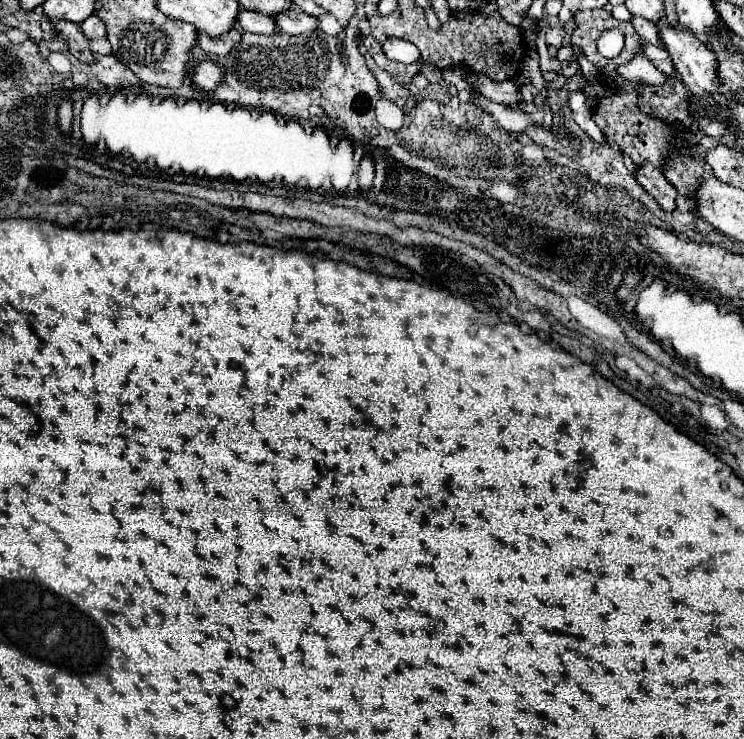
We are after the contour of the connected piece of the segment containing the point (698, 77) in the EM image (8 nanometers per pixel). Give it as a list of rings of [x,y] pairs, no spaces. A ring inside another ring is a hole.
[[[659,26],[659,36],[673,58],[679,78],[689,86],[695,96],[719,94],[721,80],[717,76],[717,56],[705,46],[697,46],[681,26]]]

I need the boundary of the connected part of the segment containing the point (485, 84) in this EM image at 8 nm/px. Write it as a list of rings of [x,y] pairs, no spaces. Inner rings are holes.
[[[469,74],[469,80],[473,84],[473,88],[477,88],[477,92],[485,98],[491,98],[497,104],[503,106],[517,106],[519,102],[523,102],[523,96],[519,92],[519,86],[513,80],[505,80],[505,82],[493,82],[483,74]]]

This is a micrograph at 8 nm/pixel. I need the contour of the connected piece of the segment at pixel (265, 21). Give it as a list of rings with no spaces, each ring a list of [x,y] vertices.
[[[241,10],[237,20],[245,32],[253,32],[253,34],[275,34],[277,32],[277,24],[271,16],[263,16],[251,10]]]

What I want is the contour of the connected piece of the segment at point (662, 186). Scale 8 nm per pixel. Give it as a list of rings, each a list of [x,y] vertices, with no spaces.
[[[645,162],[645,166],[641,166],[637,170],[635,178],[645,188],[645,192],[655,198],[655,202],[661,206],[661,210],[665,210],[665,212],[677,210],[677,206],[675,206],[677,190],[673,190],[673,186],[669,186],[661,168]]]

